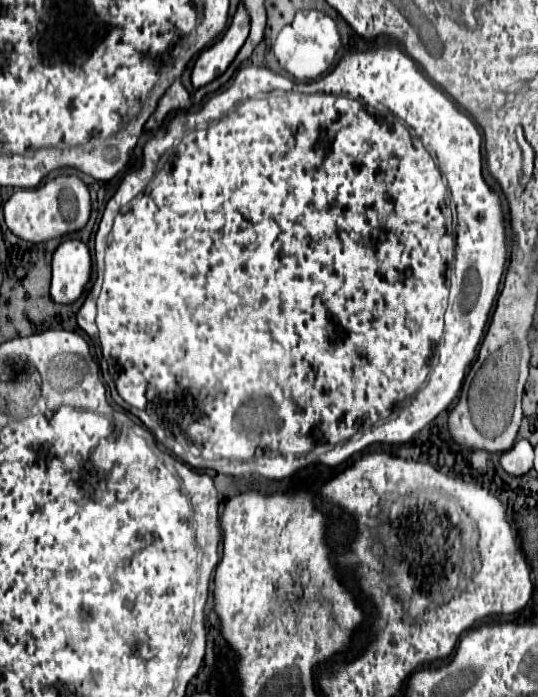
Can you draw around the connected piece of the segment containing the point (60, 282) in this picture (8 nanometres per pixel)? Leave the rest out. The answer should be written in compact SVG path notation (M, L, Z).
M64 241L52 257L52 285L50 297L54 303L74 303L92 275L92 259L82 241Z

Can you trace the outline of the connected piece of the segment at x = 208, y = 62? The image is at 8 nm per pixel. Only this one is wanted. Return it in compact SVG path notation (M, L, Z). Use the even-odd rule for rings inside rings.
M240 3L240 7L236 9L236 15L232 19L232 25L226 29L226 33L214 45L204 49L200 53L200 57L196 59L194 69L192 69L194 89L208 85L216 77L220 77L226 71L226 67L230 67L236 53L244 45L248 31L250 31L250 19L248 19L244 5Z

